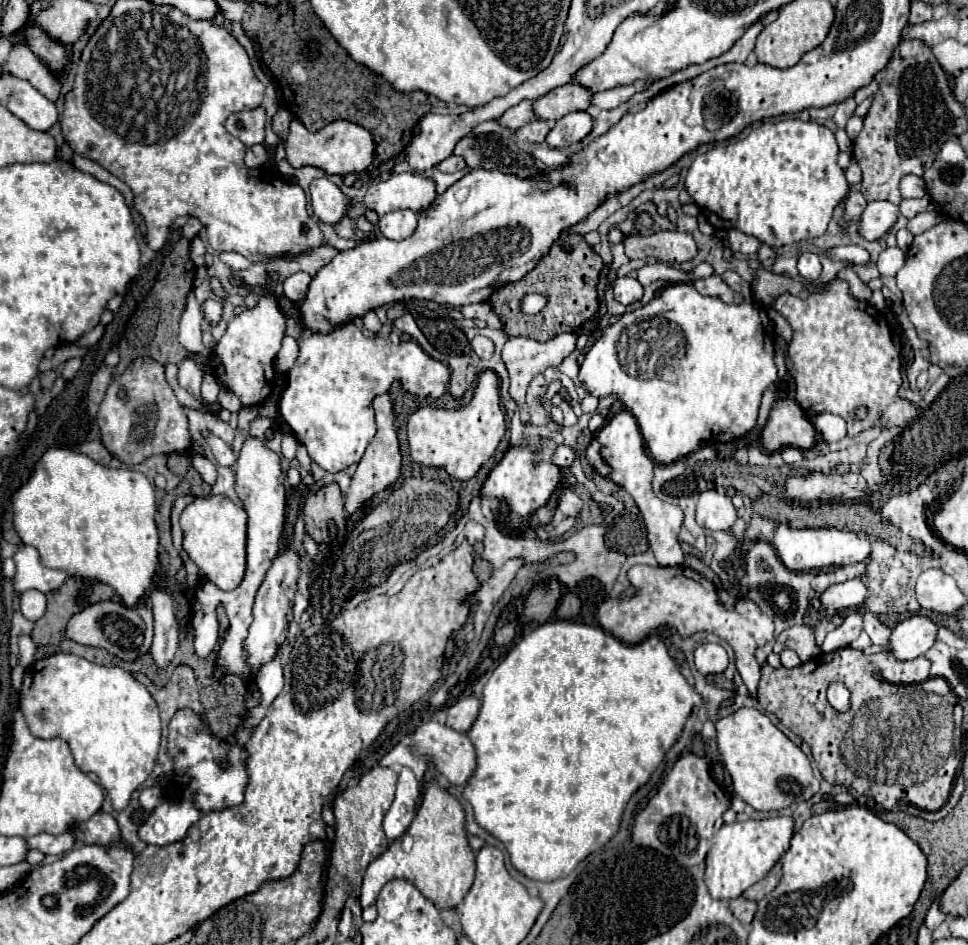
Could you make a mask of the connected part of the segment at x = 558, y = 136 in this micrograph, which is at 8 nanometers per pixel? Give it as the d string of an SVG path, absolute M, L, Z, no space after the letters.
M573 111L555 123L545 141L551 147L565 147L571 143L579 143L591 131L591 127L593 119L587 111Z

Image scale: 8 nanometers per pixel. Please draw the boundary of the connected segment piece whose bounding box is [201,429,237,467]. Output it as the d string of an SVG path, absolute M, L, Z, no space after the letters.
M201 431L201 435L205 437L205 441L207 441L207 445L209 445L209 449L211 449L211 453L213 453L213 457L215 457L215 461L219 463L219 465L223 465L223 467L231 467L233 463L235 463L235 453L223 443L223 439L219 439L217 435L213 435L211 431Z

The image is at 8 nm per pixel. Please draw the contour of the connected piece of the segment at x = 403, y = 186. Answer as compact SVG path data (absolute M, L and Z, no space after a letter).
M407 171L391 175L387 181L369 187L365 207L377 211L379 217L401 209L425 211L427 207L433 207L437 197L437 185L431 177Z

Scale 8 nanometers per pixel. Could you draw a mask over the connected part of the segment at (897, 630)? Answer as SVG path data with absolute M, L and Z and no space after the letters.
M913 615L897 623L889 637L889 649L895 659L907 661L925 655L933 645L937 635L937 625L929 617Z

